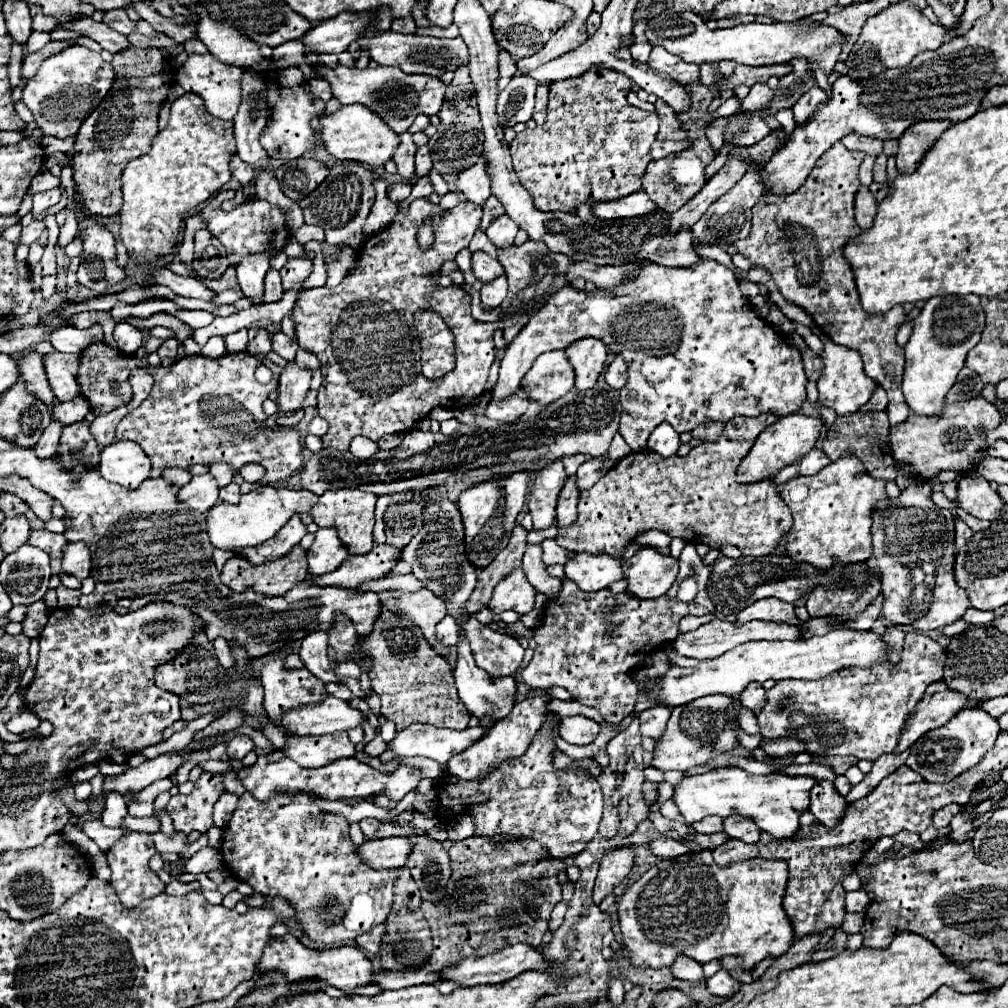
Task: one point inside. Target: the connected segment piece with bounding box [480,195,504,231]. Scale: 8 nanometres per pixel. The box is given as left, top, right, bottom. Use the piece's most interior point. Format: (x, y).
(493, 208)

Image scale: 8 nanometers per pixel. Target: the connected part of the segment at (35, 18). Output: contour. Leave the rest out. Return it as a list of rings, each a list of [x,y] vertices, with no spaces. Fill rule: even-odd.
[[[32,5],[30,11],[32,11],[32,29],[34,31],[54,31],[56,29],[56,19],[40,13],[40,5]]]

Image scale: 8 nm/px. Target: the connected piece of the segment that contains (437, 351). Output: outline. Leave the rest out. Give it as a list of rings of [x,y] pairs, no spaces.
[[[420,309],[420,313],[416,313],[414,327],[418,331],[422,349],[422,375],[428,379],[440,379],[452,371],[456,363],[454,333],[438,313],[432,313],[428,309]]]

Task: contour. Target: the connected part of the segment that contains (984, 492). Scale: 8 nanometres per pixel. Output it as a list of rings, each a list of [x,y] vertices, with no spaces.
[[[970,471],[966,475],[960,477],[958,481],[958,503],[960,507],[984,521],[1002,521],[1002,513],[1004,513],[1004,499],[990,489],[988,481],[978,473],[978,471]]]

